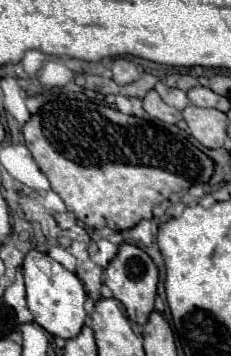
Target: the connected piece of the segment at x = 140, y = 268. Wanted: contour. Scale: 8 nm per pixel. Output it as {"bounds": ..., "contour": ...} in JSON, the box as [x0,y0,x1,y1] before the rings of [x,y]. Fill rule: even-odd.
{"bounds":[104,243,158,325],"contour":[[[120,243],[116,257],[108,263],[104,269],[104,285],[110,287],[114,297],[126,307],[128,319],[134,323],[144,325],[150,311],[154,311],[154,297],[156,297],[156,285],[158,285],[158,267],[148,257],[148,253],[142,247]]]}

